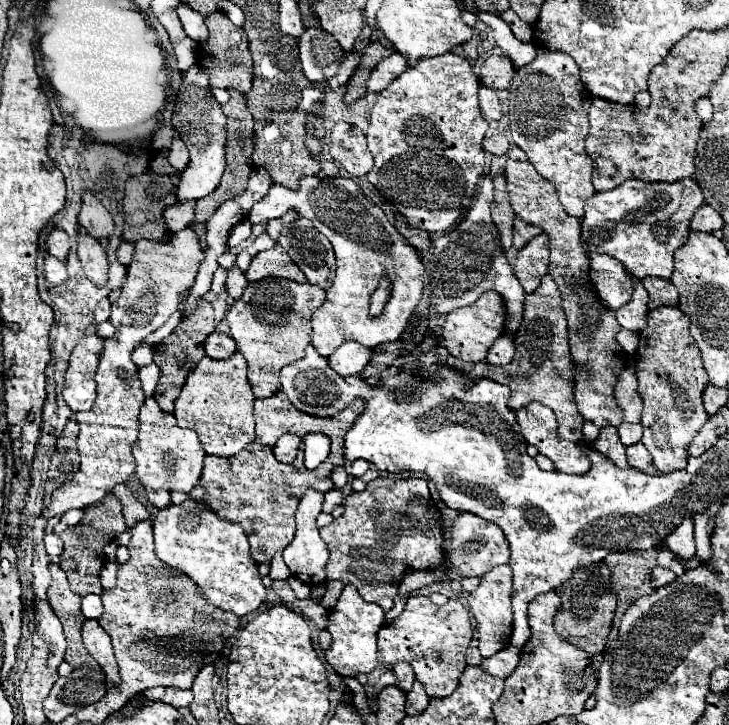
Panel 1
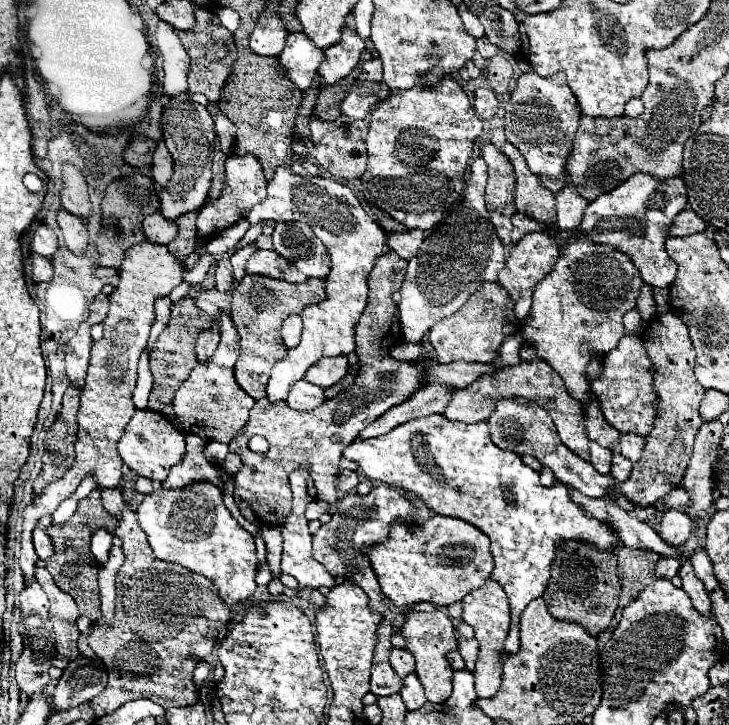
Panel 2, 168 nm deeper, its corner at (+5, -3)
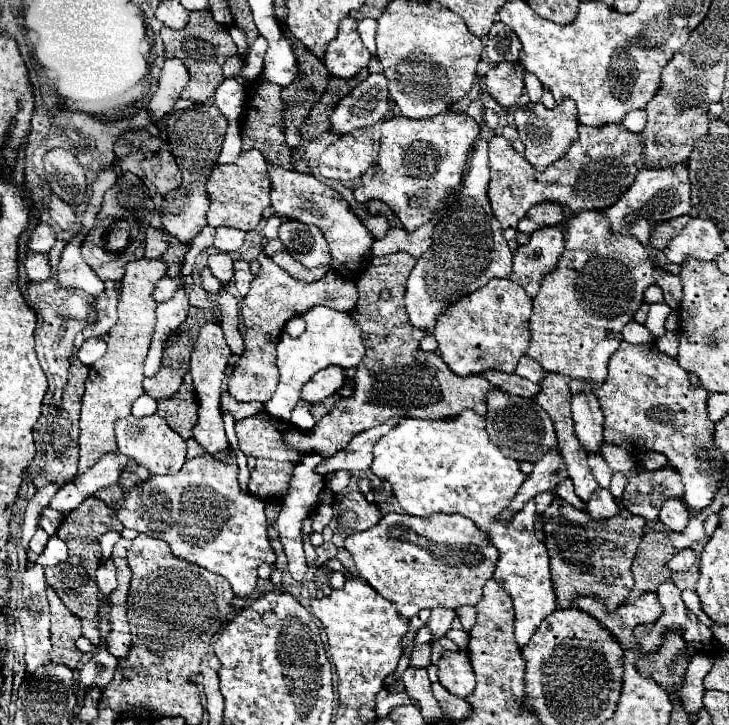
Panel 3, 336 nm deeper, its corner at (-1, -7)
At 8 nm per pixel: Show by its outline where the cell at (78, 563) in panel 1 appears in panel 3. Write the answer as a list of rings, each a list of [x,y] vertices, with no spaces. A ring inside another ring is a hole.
[[[89,496],[77,510],[73,510],[59,526],[57,536],[61,540],[65,540],[65,544],[69,546],[69,558],[57,566],[49,566],[45,568],[45,578],[47,578],[47,586],[51,586],[57,596],[63,600],[63,604],[81,620],[81,628],[83,628],[83,636],[91,642],[91,644],[99,644],[99,630],[97,630],[97,608],[101,604],[99,600],[99,590],[95,584],[95,570],[101,564],[101,546],[99,546],[99,538],[105,532],[121,532],[123,524],[113,516],[111,508],[107,504],[103,504],[99,498]]]

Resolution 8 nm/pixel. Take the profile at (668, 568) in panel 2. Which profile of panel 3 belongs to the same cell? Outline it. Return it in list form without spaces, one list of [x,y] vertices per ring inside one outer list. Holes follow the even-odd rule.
[[[685,548],[685,550],[677,552],[677,554],[671,558],[669,568],[671,568],[673,572],[687,572],[687,570],[691,570],[691,566],[695,564],[695,560],[697,560],[695,552],[693,552],[691,548]]]

